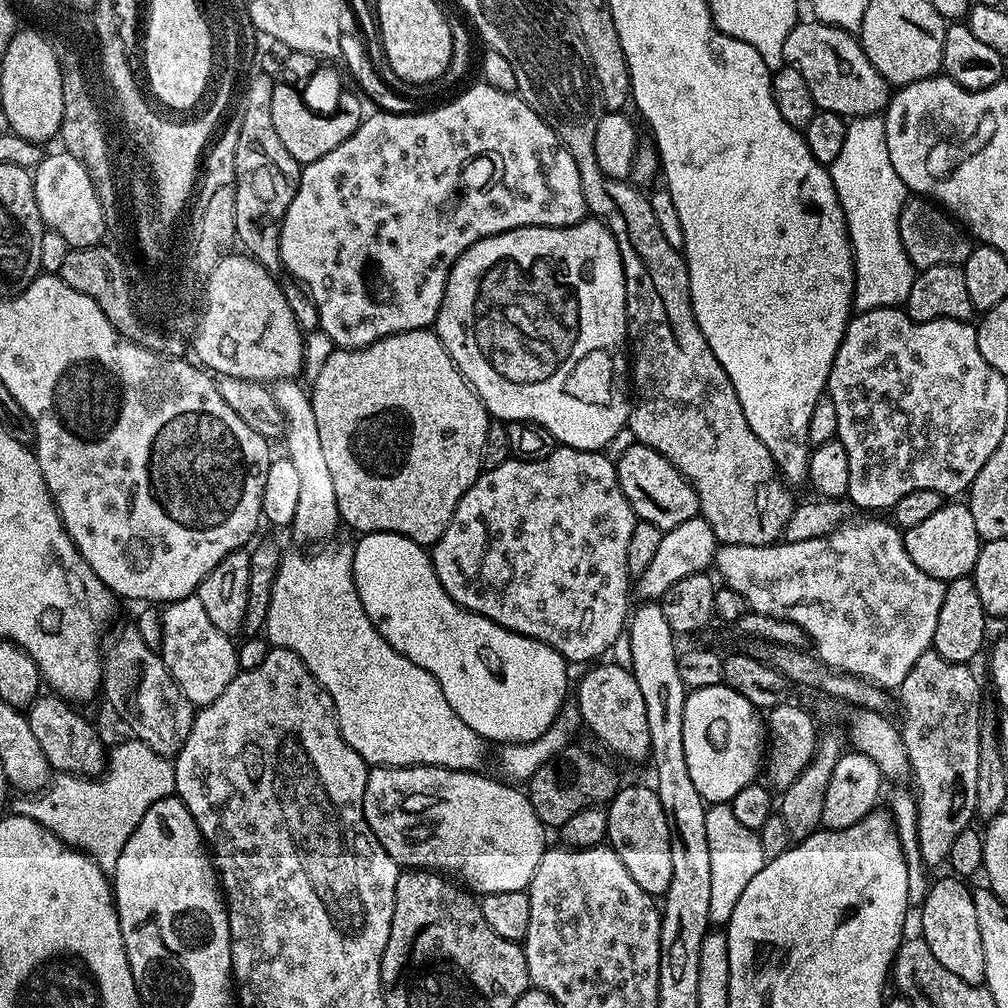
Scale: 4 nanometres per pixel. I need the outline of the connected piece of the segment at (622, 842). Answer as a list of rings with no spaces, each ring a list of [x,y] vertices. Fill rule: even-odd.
[[[632,784],[629,788],[628,785],[621,787],[615,798],[608,801],[606,807],[608,809],[607,847],[615,850],[618,858],[622,858],[626,871],[632,875],[634,882],[638,882],[638,886],[642,886],[642,890],[646,890],[646,894],[650,894],[654,898],[663,897],[664,893],[668,891],[673,872],[670,863],[670,826],[655,787],[648,785],[647,788],[644,784]]]

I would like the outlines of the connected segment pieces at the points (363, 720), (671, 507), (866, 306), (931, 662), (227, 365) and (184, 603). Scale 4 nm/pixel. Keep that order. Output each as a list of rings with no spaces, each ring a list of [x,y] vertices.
[[[339,540],[325,543],[315,550],[285,551],[281,555],[262,631],[269,645],[285,648],[302,658],[310,674],[314,674],[316,681],[330,694],[342,738],[346,738],[346,742],[369,766],[427,766],[449,768],[455,772],[479,769],[484,760],[485,740],[474,734],[474,730],[470,730],[470,726],[466,726],[466,722],[450,710],[450,702],[446,702],[440,683],[429,672],[422,670],[422,666],[414,666],[410,658],[398,654],[398,650],[394,650],[390,642],[378,634],[366,610],[362,610],[358,590],[352,581],[353,545]]]
[[[636,443],[615,461],[615,465],[618,486],[622,486],[622,494],[626,494],[637,520],[645,520],[667,530],[700,515],[700,503],[694,486],[670,461],[662,458],[658,450]]]
[[[883,115],[858,116],[849,119],[847,126],[846,142],[830,165],[830,171],[852,247],[856,275],[852,307],[856,312],[894,308],[907,301],[917,273],[902,246],[898,230],[900,211],[910,193],[890,162]]]
[[[929,650],[910,666],[910,674],[900,683],[900,708],[904,711],[904,724],[899,725],[900,737],[908,755],[910,780],[916,783],[914,803],[916,806],[917,848],[920,863],[925,869],[943,865],[950,854],[954,838],[973,823],[976,816],[978,794],[978,754],[982,725],[976,721],[976,707],[980,704],[980,684],[973,669],[967,664],[946,662],[934,650]]]
[[[229,254],[222,258],[207,276],[202,291],[204,309],[200,312],[200,321],[195,321],[194,331],[190,336],[190,348],[196,351],[195,359],[217,377],[233,376],[261,382],[299,377],[304,366],[305,333],[296,321],[297,309],[292,308],[287,294],[280,289],[279,282],[272,277],[275,275],[269,269],[247,254],[236,255]]]
[[[195,594],[163,605],[160,621],[162,647],[158,651],[178,690],[186,694],[193,706],[214,702],[214,698],[218,698],[218,694],[222,694],[222,690],[226,690],[226,686],[230,686],[237,672],[241,671],[241,666],[236,661],[237,645],[233,637],[218,630],[218,626],[210,622],[202,602]]]

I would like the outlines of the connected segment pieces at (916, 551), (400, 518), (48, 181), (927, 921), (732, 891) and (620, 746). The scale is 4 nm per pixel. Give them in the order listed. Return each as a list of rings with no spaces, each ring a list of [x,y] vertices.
[[[945,502],[941,508],[934,510],[934,514],[930,514],[930,518],[904,532],[904,545],[906,554],[910,554],[910,562],[914,562],[918,570],[947,582],[971,573],[982,541],[967,503]]]
[[[419,328],[409,332],[390,334],[365,348],[336,348],[330,354],[330,358],[326,358],[322,370],[318,370],[311,384],[310,395],[314,406],[314,419],[318,422],[318,439],[322,442],[322,451],[334,482],[334,498],[338,498],[341,521],[347,527],[349,524],[356,534],[397,532],[416,544],[425,546],[435,544],[438,538],[442,538],[462,494],[466,494],[466,490],[470,490],[470,486],[480,476],[482,442],[486,442],[486,430],[490,423],[486,406],[478,398],[474,389],[468,385],[468,380],[458,370],[446,346],[442,346],[442,342],[436,337],[435,331]]]
[[[57,150],[41,155],[40,164],[32,172],[34,198],[38,202],[38,214],[45,229],[62,234],[69,248],[89,248],[101,243],[104,238],[102,203],[90,182],[85,166],[74,158],[74,154]]]
[[[947,874],[941,880],[932,880],[925,900],[918,909],[922,939],[930,946],[930,954],[950,970],[950,974],[962,978],[962,982],[984,984],[986,954],[982,954],[982,934],[978,931],[978,918],[974,911],[973,889],[967,888],[963,879]]]
[[[731,803],[714,804],[706,814],[706,838],[710,842],[710,921],[713,925],[727,925],[742,890],[750,883],[750,878],[762,870],[766,862],[759,835],[752,832],[738,818],[734,818]]]
[[[597,663],[589,667],[580,685],[575,685],[574,700],[580,705],[580,718],[585,729],[589,728],[606,747],[612,752],[617,752],[626,760],[644,760],[651,757],[650,750],[650,725],[646,723],[646,702],[642,698],[642,690],[638,690],[638,682],[634,678],[631,667],[620,664]]]

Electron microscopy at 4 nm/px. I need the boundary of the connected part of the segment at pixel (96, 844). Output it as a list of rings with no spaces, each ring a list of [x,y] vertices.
[[[127,738],[116,749],[109,751],[106,756],[106,767],[99,776],[89,778],[86,776],[70,776],[67,774],[56,774],[48,781],[45,788],[32,794],[17,795],[11,801],[11,811],[18,816],[25,816],[34,822],[38,822],[46,830],[53,832],[64,844],[69,844],[72,848],[78,848],[94,862],[106,874],[116,871],[118,857],[122,854],[122,846],[134,834],[138,822],[142,822],[142,814],[154,806],[162,798],[173,795],[176,790],[176,765],[169,757],[158,754],[150,750],[141,740]]]

